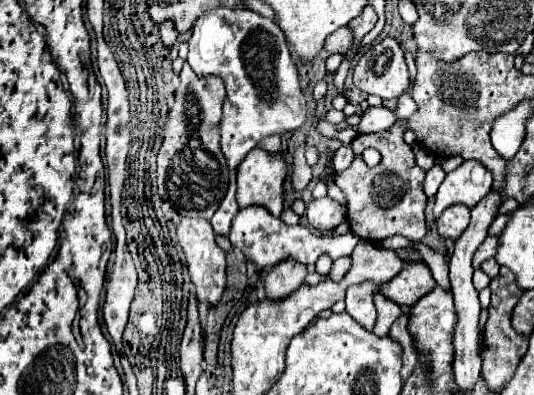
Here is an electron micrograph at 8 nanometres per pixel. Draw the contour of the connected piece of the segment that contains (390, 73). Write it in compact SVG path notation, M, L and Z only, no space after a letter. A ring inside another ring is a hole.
M387 36L381 42L369 46L353 70L353 82L359 90L363 90L367 94L377 94L383 100L401 96L409 86L409 72L407 72L405 54L403 54L403 48L399 46L399 42L393 36Z

